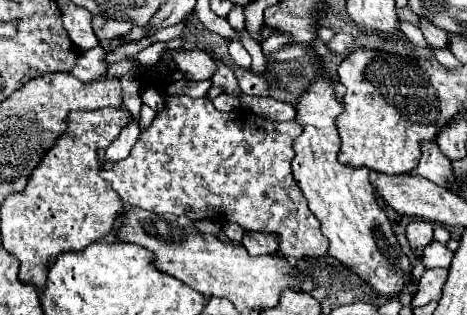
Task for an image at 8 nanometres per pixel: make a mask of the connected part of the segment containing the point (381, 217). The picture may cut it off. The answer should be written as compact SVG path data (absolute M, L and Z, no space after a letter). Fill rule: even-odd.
M319 74L309 92L305 92L295 104L295 110L297 122L303 126L303 134L295 138L293 144L293 176L303 190L311 212L321 222L321 232L329 238L329 256L363 278L373 292L397 298L403 290L415 284L413 266L401 252L391 220L377 204L375 188L369 182L369 170L351 168L337 160L339 134L335 118L343 112L343 104L337 100L331 80Z

